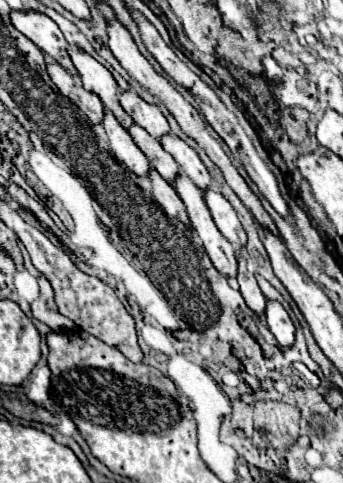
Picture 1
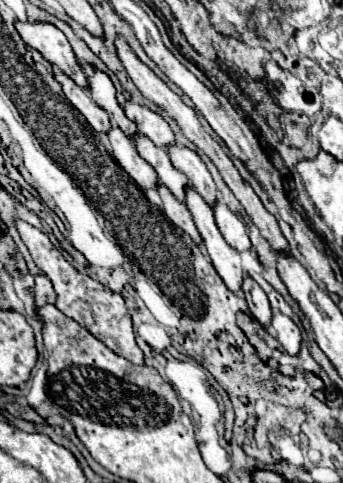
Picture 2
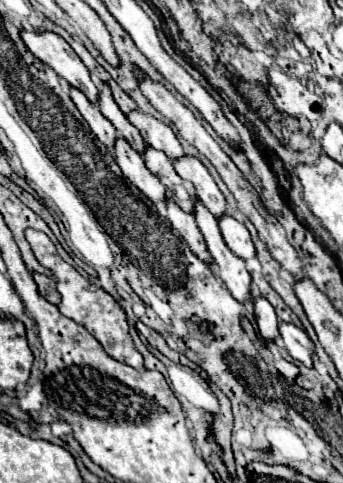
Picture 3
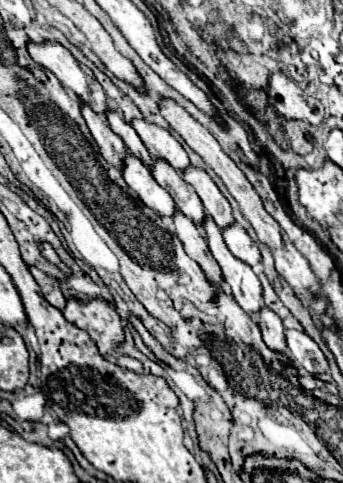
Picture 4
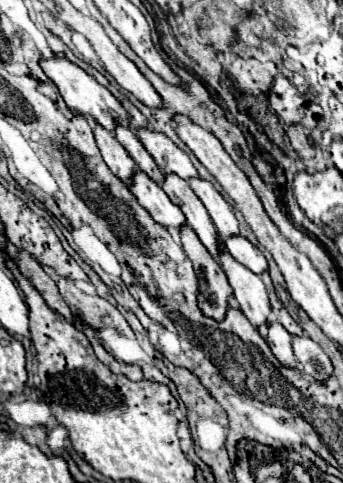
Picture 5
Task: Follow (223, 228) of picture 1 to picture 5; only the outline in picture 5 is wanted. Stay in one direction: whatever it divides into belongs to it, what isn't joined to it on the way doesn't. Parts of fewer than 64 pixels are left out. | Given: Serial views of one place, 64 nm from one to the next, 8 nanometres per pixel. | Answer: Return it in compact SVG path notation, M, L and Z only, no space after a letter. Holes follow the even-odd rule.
M244 236L226 238L226 248L228 248L228 252L232 254L232 258L236 262L246 266L254 274L260 276L260 274L264 274L268 270L268 262L266 262L264 254L254 244L250 244Z

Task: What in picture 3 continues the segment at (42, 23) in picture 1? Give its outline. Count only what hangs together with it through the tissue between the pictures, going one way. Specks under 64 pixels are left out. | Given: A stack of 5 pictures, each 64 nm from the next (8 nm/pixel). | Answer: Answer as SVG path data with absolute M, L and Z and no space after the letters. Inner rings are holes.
M22 32L22 40L40 62L50 66L70 86L84 92L92 104L98 104L100 92L90 78L90 70L82 64L62 36L54 32Z

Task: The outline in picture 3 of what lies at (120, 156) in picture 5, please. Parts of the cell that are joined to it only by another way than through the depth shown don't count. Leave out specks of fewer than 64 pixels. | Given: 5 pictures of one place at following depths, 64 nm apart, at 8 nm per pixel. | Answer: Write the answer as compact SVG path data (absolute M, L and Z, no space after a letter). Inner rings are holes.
M70 88L70 98L74 100L74 104L76 104L76 108L80 110L80 114L84 116L84 120L88 122L92 134L94 134L110 152L114 152L114 144L116 144L118 134L116 134L116 128L112 126L112 122L110 122L108 118L104 118L102 112L100 112L80 90Z

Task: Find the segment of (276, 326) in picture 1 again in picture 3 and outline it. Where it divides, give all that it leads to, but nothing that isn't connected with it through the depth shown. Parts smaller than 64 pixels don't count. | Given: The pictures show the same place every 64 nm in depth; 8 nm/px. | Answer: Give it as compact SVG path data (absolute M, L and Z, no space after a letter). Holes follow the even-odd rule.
M280 320L280 336L284 340L284 346L286 346L288 354L294 360L302 362L306 368L314 368L314 362L318 360L316 350L314 350L314 344L304 330L296 328L294 324L288 324L288 322Z

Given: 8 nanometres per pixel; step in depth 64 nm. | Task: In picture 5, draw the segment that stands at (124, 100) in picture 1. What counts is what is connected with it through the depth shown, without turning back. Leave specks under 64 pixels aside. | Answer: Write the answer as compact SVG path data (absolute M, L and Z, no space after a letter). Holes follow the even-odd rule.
M148 128L138 130L140 142L144 144L146 152L154 158L154 162L158 164L158 168L168 174L176 174L182 180L190 180L190 178L198 178L198 172L194 168L194 164L190 162L188 154L182 152L170 138L166 138L164 134L156 134Z

